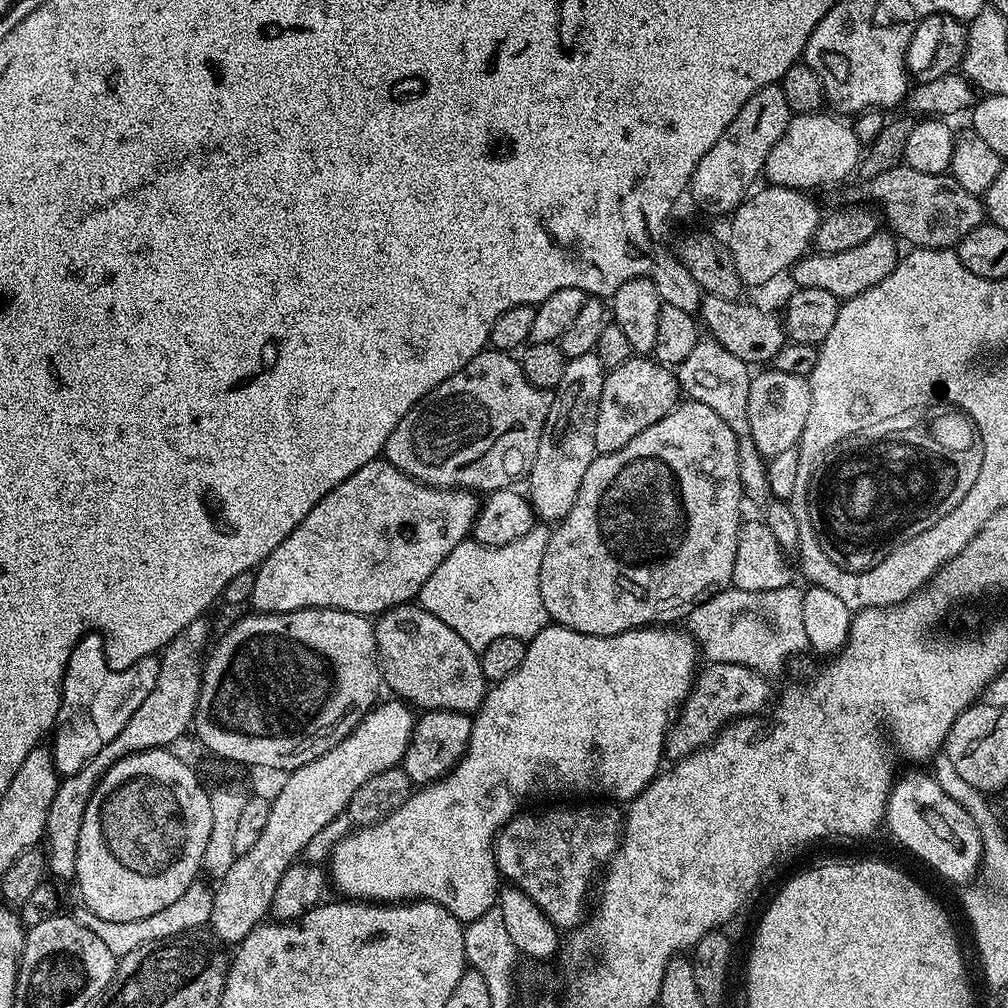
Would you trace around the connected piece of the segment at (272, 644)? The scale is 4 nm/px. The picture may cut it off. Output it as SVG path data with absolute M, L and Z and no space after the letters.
M303 608L297 612L256 612L244 616L220 641L216 649L211 649L203 665L203 676L200 678L200 697L197 700L194 721L194 734L213 752L224 760L233 760L236 764L257 764L260 768L277 768L281 774L287 774L293 768L306 766L322 754L326 754L338 742L342 742L358 727L360 720L367 712L372 711L377 703L380 688L382 689L382 669L380 655L376 645L376 629L373 621L366 616L353 612L343 612L337 608Z

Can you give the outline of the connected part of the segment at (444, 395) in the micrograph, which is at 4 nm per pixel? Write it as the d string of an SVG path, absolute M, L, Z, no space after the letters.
M495 350L479 352L477 356L470 358L470 362L466 362L466 366L462 366L454 374L450 374L450 378L442 381L433 392L427 392L402 418L402 422L398 422L398 426L384 444L383 459L387 460L389 464L393 464L398 471L405 472L408 476L413 476L420 481L421 484L428 484L432 488L462 488L477 494L500 492L503 488L519 485L519 480L521 483L532 471L532 463L535 460L535 455L538 454L539 439L542 438L543 424L547 420L547 412L551 408L552 399L553 397L545 389L536 388L528 381L519 359L515 355Z

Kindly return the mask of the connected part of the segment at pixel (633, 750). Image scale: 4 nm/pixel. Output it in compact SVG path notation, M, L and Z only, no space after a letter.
M549 623L528 644L526 658L522 658L522 666L510 674L510 678L502 678L502 682L492 684L484 695L484 701L474 713L472 733L468 749L452 771L441 780L432 784L425 784L419 790L413 791L408 801L398 810L380 820L377 824L357 827L347 836L341 838L330 857L330 880L336 883L336 888L352 902L411 902L413 900L432 900L441 904L454 919L467 922L474 918L482 918L486 910L490 910L498 900L498 893L502 887L502 877L496 869L496 835L505 828L508 821L521 811L520 803L527 796L584 796L589 792L592 796L609 796L609 801L631 802L646 790L646 786L661 771L660 760L665 759L664 739L668 737L669 727L680 710L680 705L688 696L689 690L698 671L698 649L691 632L680 626L649 626L635 628L622 634L613 636L591 636L582 634L578 630L563 628L561 624Z

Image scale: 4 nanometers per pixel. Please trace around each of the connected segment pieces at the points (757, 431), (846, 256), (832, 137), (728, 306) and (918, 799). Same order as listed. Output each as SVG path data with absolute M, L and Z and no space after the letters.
M775 370L757 371L750 382L748 413L750 434L761 456L771 458L782 454L782 450L797 447L800 443L802 426L806 426L806 414L810 414L810 390L807 379Z
M877 234L866 238L866 242L862 242L862 246L842 250L842 254L816 252L805 255L804 259L792 265L790 269L797 288L830 290L830 294L847 298L870 290L870 286L878 286L878 282L882 282L882 278L886 278L886 274L890 274L894 270L898 259L897 241L891 235L888 235L889 237L884 235Z
M824 110L793 115L786 126L786 134L774 142L774 150L770 150L770 158L766 158L764 163L763 175L766 180L768 176L767 183L783 188L813 190L836 184L851 172L853 175L862 159L862 143L855 136L853 125L843 124L840 120L843 119Z
M705 295L701 299L698 316L706 332L708 327L707 335L711 339L719 342L726 350L730 350L734 358L742 358L749 366L767 365L786 343L781 317L776 312L763 313L751 302L719 300L717 296Z
M908 772L901 780L899 777L888 796L888 809L884 818L893 838L906 851L925 860L938 875L964 886L980 872L984 855L980 827L974 818L970 818L967 810L958 806L958 802L954 802L954 798L950 798L950 794L938 786L935 775Z

